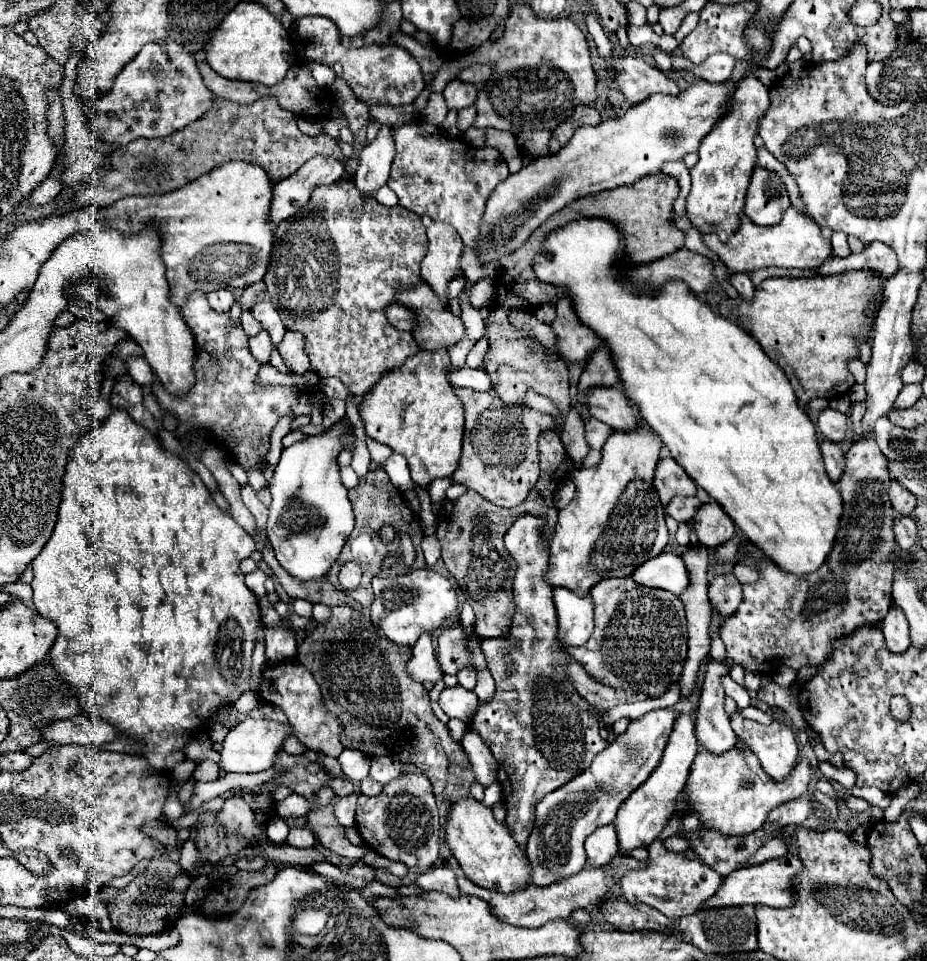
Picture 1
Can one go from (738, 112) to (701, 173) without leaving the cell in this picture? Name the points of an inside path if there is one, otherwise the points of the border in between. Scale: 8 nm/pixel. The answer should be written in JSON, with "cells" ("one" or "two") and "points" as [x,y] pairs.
{"cells":"one","points":[[730,145]]}

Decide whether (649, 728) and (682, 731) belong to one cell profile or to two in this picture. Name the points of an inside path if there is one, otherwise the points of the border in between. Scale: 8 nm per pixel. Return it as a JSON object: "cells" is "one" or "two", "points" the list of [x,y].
{"cells":"two","points":[[623,803],[633,794],[633,791],[636,791],[647,781],[651,773],[659,766],[672,733],[675,717],[684,712],[696,712]]}

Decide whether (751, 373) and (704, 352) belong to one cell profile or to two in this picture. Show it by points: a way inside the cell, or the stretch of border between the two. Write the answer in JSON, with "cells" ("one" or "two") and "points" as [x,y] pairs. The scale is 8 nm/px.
{"cells":"one","points":[[728,360]]}

